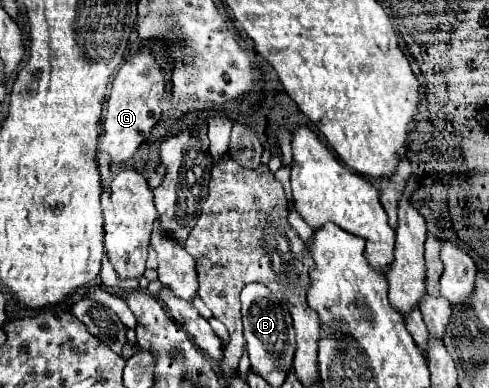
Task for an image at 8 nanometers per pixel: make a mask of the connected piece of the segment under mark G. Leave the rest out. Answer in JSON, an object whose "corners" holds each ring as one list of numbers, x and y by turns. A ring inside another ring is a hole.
{"corners":[[142,50,128,62,124,62,124,66,118,70,112,82,112,90,108,96,102,136,96,150,96,162,102,158,98,156,98,152,108,154,108,160,112,164,130,160,138,150,138,146,150,136,150,130,160,120,164,94,166,94,166,72,162,72,162,68,154,62,148,50]]}

